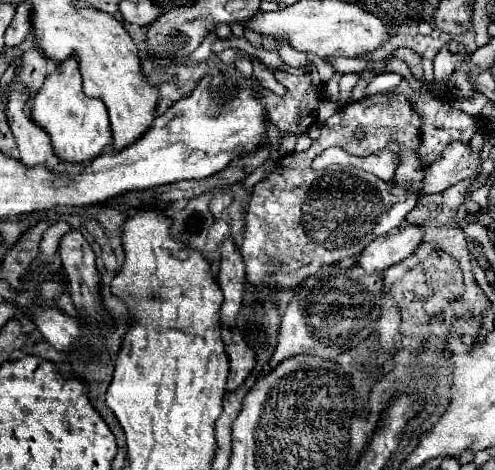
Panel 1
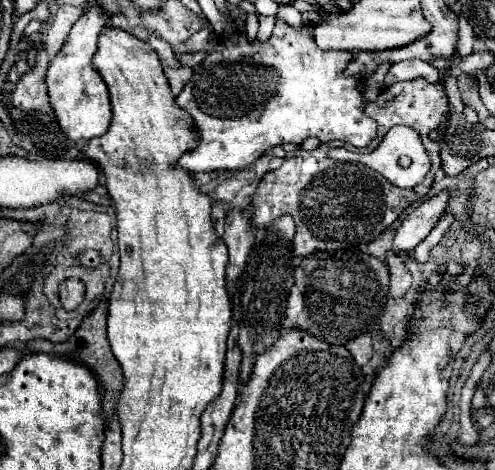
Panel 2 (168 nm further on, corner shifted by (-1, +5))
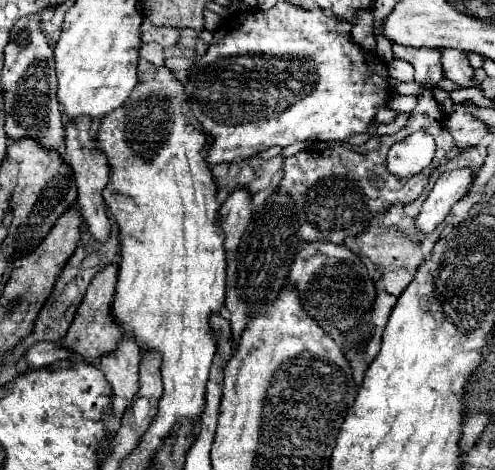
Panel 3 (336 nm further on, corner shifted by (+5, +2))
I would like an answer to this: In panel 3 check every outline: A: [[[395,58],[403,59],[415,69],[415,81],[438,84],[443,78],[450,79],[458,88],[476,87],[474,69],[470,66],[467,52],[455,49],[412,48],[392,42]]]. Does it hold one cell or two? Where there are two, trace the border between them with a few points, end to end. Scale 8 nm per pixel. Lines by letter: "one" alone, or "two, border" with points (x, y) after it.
A: two, border (441, 50), (440, 63), (445, 77)

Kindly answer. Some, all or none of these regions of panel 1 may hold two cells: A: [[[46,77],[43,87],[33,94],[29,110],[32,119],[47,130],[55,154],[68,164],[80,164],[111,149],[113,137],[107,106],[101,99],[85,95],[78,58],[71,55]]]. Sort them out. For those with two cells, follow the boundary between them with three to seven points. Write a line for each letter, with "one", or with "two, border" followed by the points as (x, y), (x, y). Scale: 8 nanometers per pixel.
A: one

